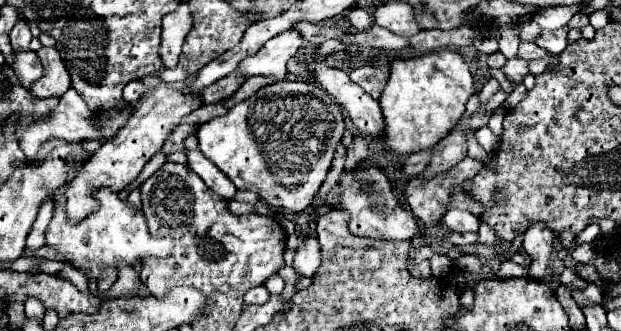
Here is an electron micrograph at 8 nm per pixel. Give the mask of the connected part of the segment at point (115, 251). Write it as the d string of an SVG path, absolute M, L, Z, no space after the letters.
M70 159L66 163L68 169L68 177L64 181L64 185L58 187L58 191L54 193L54 217L46 229L46 247L54 249L56 255L66 263L72 265L74 269L82 271L84 275L100 281L100 277L106 273L108 267L118 271L118 263L126 263L128 267L136 267L138 263L142 263L146 257L156 257L156 259L166 259L172 255L174 249L174 237L164 235L164 237L156 237L148 231L146 225L146 217L142 211L138 211L128 199L120 199L118 191L112 191L108 187L98 189L92 193L92 197L100 203L98 211L90 213L88 217L84 217L78 223L72 223L66 215L66 187L70 185L70 181L74 181L74 177L78 175L78 171L86 165L86 159Z

